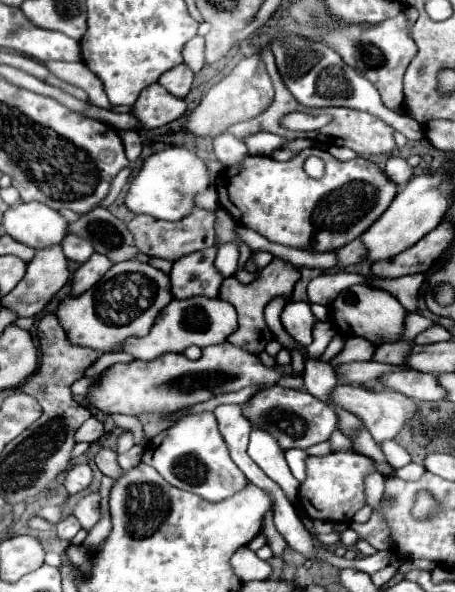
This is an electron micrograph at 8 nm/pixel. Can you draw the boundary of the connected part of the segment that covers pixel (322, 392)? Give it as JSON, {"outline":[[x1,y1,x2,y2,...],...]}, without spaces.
{"outline":[[305,357,303,379,305,379,307,391,311,395,315,395,317,399,321,399,321,401,331,405,331,391,339,385,331,363,323,363,319,359,307,359]]}

